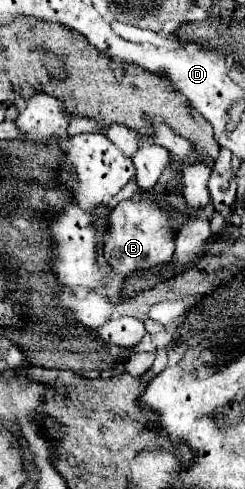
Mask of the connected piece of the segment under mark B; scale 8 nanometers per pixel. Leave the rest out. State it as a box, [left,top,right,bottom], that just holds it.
[102,197,174,275]

